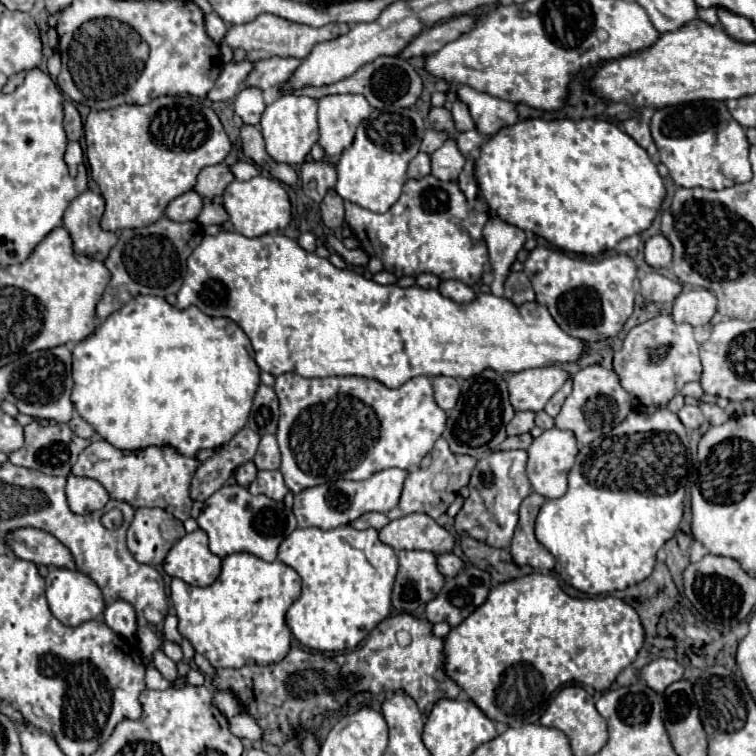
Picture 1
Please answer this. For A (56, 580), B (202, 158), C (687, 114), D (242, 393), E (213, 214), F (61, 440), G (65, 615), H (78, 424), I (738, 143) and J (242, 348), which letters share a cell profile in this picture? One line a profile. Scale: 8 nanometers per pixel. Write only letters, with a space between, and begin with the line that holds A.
A G
B
C I
D J
E
F
H

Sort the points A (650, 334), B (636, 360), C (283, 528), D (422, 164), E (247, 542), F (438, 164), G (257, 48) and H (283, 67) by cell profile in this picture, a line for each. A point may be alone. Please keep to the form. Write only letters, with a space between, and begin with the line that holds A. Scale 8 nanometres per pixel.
A B
C E
D
F
G
H

